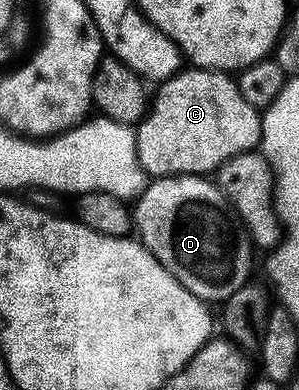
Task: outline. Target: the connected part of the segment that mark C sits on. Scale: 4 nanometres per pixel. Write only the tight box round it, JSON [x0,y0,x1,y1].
[136,67,261,176]

